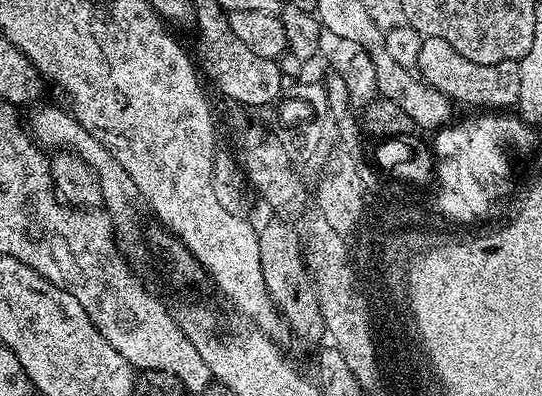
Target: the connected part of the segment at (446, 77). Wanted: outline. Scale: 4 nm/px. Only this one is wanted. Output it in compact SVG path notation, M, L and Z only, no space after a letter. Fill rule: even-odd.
M423 37L416 67L422 81L447 94L455 103L466 106L487 106L487 111L502 112L505 106L518 106L520 96L520 65L517 61L476 64L466 60L445 40Z

